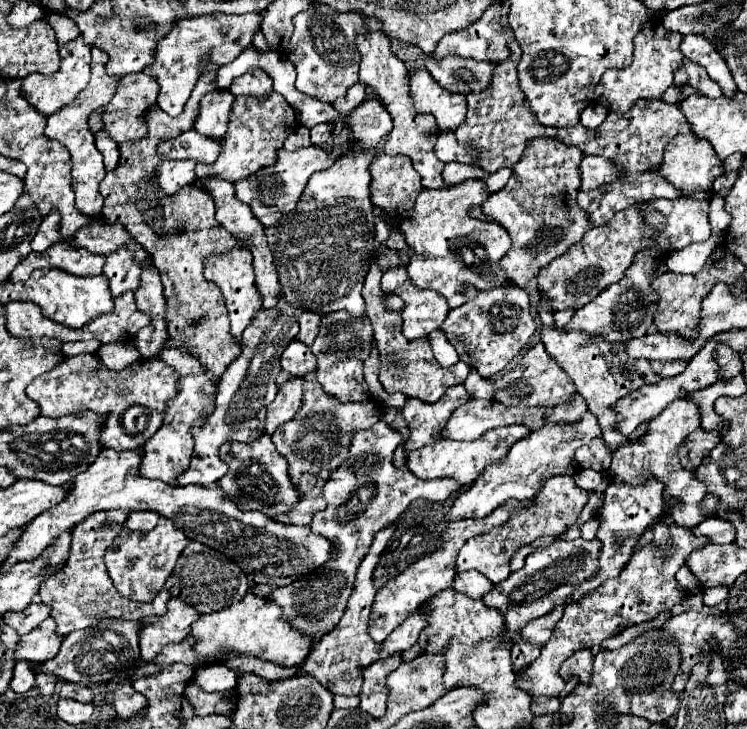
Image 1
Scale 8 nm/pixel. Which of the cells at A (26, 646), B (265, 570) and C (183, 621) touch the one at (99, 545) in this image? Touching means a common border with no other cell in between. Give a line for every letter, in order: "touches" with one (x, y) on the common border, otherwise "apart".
A: touches (56, 627)
B: touches (101, 511)
C: touches (158, 615)

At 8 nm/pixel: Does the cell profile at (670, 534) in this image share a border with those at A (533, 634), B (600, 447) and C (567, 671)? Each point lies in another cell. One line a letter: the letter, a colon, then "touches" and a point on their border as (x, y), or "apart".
A: touches (556, 624)
B: apart
C: touches (568, 658)

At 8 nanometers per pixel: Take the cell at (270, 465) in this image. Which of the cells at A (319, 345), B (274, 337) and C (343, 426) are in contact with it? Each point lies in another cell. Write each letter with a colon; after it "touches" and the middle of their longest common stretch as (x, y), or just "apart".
A: apart
B: touches (223, 460)
C: touches (290, 477)

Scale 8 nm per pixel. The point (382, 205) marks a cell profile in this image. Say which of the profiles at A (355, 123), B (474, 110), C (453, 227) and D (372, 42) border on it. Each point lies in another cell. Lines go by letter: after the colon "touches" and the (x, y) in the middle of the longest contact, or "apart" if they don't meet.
A: touches (369, 186)
B: apart
C: touches (413, 205)
D: touches (411, 164)

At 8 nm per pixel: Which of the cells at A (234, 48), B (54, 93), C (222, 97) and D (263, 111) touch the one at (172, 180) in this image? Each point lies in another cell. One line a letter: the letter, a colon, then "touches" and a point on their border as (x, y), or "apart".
A: apart
B: apart
C: apart
D: touches (194, 173)

